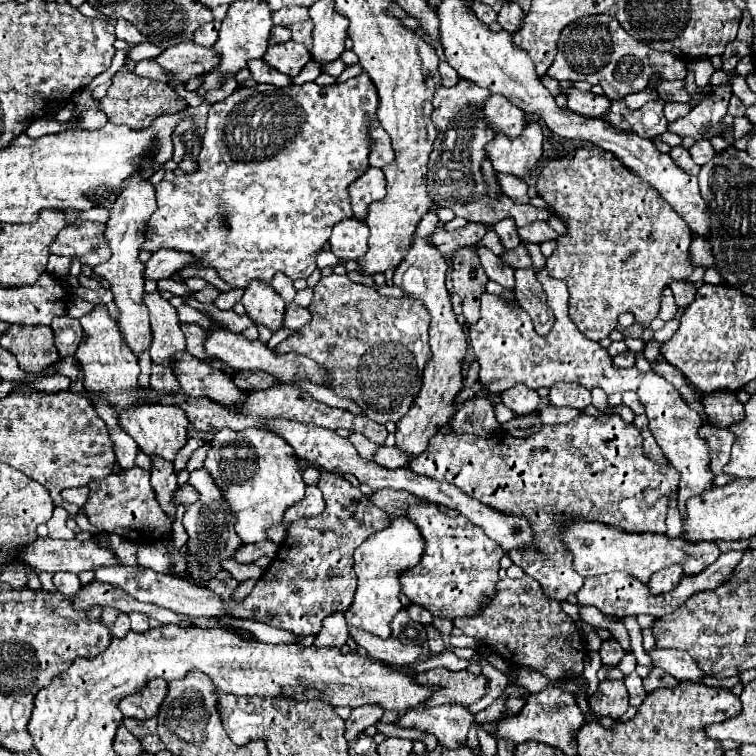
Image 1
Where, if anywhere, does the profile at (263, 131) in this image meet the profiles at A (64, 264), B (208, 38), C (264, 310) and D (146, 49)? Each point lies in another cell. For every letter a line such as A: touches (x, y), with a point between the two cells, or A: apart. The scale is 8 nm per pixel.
A: apart
B: apart
C: touches (257, 279)
D: apart

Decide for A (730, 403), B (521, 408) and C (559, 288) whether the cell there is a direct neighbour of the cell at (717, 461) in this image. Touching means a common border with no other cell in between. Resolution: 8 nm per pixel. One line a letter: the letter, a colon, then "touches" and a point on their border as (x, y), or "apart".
A: touches (716, 424)
B: apart
C: touches (707, 448)

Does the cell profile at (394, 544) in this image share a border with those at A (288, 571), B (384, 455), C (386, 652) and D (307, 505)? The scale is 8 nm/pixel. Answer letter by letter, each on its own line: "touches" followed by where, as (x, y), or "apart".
A: touches (353, 564)
B: apart
C: touches (368, 632)
D: apart

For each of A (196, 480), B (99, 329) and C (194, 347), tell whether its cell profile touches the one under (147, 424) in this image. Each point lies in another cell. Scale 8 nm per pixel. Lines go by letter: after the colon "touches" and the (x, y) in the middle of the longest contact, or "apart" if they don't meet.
A: apart
B: touches (130, 407)
C: apart

